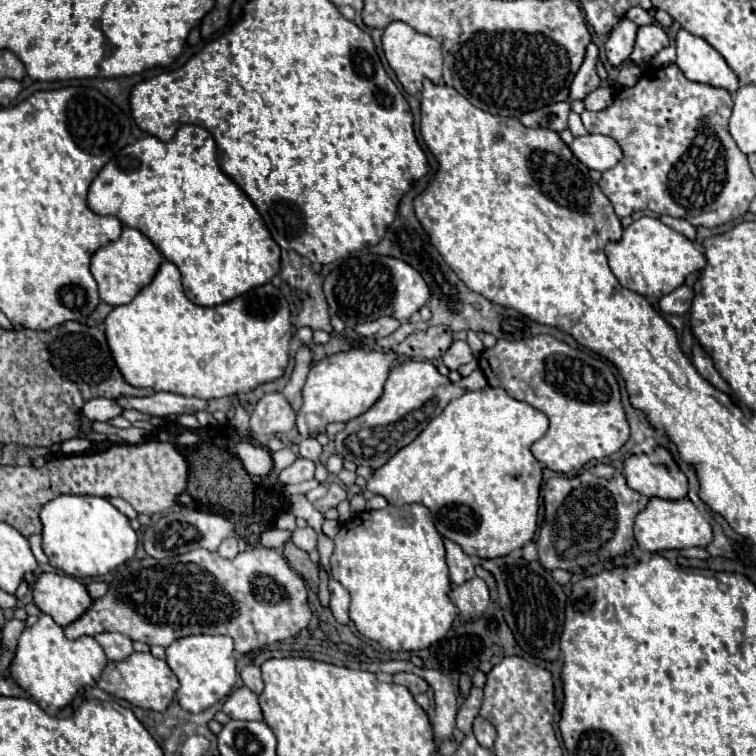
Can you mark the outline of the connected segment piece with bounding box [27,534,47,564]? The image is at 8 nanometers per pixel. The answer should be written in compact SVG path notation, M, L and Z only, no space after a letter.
M33 534L33 536L29 536L27 540L29 540L29 546L31 546L31 552L33 552L35 560L41 562L41 564L47 564L47 556L45 556L43 550L41 550L41 536L39 536L39 534Z

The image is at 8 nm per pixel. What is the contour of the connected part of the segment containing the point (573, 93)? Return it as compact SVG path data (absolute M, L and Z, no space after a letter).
M591 42L587 46L587 56L585 56L585 62L581 64L579 72L575 74L575 80L569 88L569 100L583 100L589 92L597 90L601 86L601 80L595 72L595 60L599 56L599 50L597 46Z

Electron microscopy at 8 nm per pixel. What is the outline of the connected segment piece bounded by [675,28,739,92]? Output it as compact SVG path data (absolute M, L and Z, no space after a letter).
M681 28L675 38L675 48L675 64L689 80L725 88L729 92L735 92L739 88L739 80L735 72L727 66L725 58L703 38L693 36L691 32Z

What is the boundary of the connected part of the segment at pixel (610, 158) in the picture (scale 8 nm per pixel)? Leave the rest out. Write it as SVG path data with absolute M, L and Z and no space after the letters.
M585 134L581 138L575 138L569 148L581 160L581 164L585 164L589 170L599 172L613 168L613 164L623 158L619 144L613 138L601 134Z

